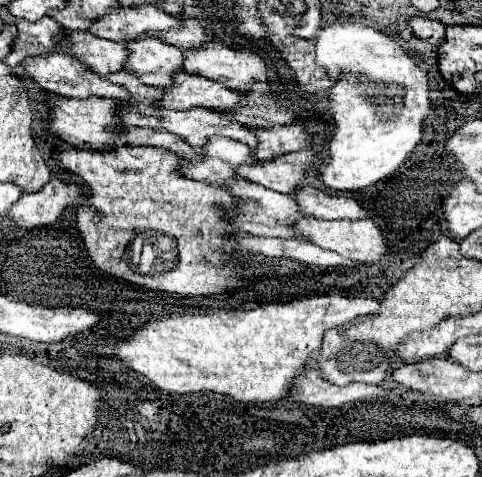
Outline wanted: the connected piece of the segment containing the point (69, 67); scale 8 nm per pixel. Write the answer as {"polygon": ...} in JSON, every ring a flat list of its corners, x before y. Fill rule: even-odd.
{"polygon":[[61,52,39,54,39,56,25,58,25,60,21,62,21,66,25,68,25,76,27,76,29,80,37,82,41,90,51,92,51,94,59,94,59,96,67,96,67,98,99,96,99,98,129,100,129,94,127,94,125,88,121,88,121,86,117,86,117,84,109,84,109,80,101,78,99,74,93,74,91,70,85,70,85,66,81,66,81,62,73,62,73,58,69,58,67,54,61,54]]}

